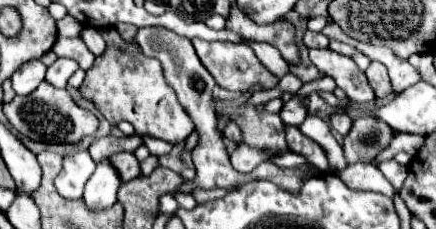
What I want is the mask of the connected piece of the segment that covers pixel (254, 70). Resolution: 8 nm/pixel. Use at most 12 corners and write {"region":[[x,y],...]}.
{"region":[[192,45],[214,81],[228,91],[278,85],[248,45]]}

